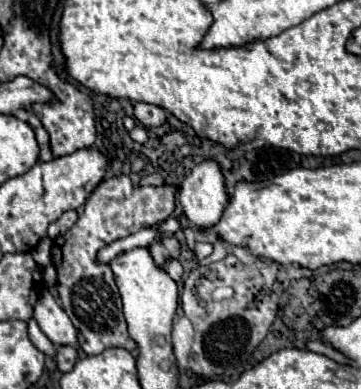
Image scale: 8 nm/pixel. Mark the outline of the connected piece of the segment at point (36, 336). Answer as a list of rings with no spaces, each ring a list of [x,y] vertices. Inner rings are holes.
[[[35,320],[29,322],[29,338],[31,338],[31,342],[33,342],[41,352],[45,352],[47,356],[55,358],[55,346],[53,346],[53,342],[41,332],[41,328],[37,326]]]

